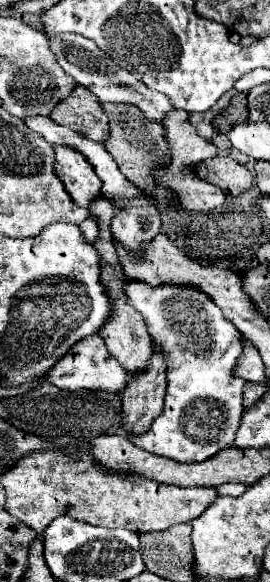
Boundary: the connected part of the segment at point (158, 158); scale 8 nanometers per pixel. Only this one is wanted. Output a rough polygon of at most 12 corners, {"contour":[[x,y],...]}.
{"contour":[[102,104],[104,146],[120,172],[160,204],[150,174],[168,162],[162,126],[132,104]]}

